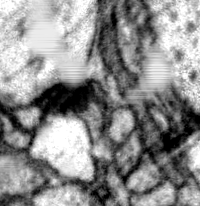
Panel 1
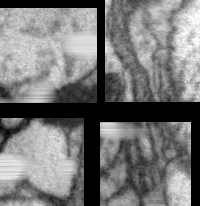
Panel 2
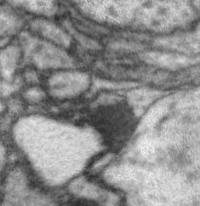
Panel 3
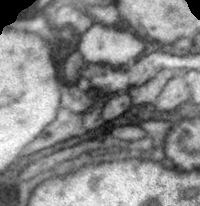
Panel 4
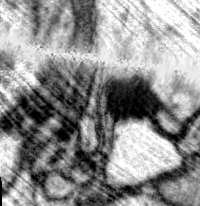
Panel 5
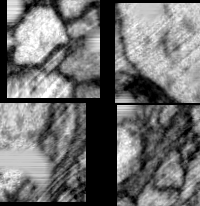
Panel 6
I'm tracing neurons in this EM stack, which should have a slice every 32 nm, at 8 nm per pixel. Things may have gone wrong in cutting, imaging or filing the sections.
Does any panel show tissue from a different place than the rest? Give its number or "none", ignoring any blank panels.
none

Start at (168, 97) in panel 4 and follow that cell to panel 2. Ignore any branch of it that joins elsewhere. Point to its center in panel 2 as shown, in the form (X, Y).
(127, 205)

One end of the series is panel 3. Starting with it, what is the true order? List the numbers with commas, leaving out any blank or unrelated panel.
3, 5, 2, 1, 6, 4

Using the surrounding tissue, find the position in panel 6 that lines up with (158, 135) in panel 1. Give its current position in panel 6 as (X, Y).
(164, 133)

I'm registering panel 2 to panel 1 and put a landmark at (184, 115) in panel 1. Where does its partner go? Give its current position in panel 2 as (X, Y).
(166, 140)

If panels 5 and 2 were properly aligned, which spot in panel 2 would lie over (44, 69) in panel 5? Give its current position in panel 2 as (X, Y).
(176, 76)

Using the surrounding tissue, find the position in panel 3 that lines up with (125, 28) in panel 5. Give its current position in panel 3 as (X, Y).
(177, 122)

